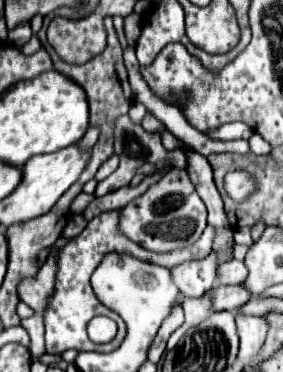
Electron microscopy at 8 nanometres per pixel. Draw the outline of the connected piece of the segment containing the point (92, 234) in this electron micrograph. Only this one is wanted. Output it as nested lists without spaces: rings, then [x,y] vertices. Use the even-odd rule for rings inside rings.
[[[111,211],[111,213],[103,213],[99,217],[95,217],[91,223],[87,223],[87,227],[83,229],[81,235],[77,235],[77,239],[71,239],[65,247],[61,247],[61,251],[57,253],[57,275],[55,275],[55,291],[47,301],[47,307],[43,311],[43,319],[45,319],[45,345],[47,345],[47,353],[63,353],[67,349],[77,349],[77,351],[101,351],[101,353],[109,353],[115,351],[123,337],[125,337],[125,323],[123,319],[117,319],[117,313],[113,313],[111,309],[107,309],[103,303],[99,303],[97,295],[93,295],[93,287],[91,287],[91,275],[93,271],[99,267],[99,263],[103,261],[103,255],[107,253],[129,253],[137,259],[143,259],[147,263],[155,263],[161,267],[177,267],[179,263],[185,261],[195,261],[195,259],[205,259],[211,253],[211,233],[205,229],[203,235],[199,237],[199,241],[195,241],[189,247],[183,247],[179,251],[169,251],[169,253],[151,253],[143,247],[139,247],[137,243],[127,239],[117,231],[117,219],[119,211]],[[95,315],[107,315],[111,317],[119,331],[117,337],[111,343],[105,345],[97,345],[87,337],[87,323],[95,317]]]

